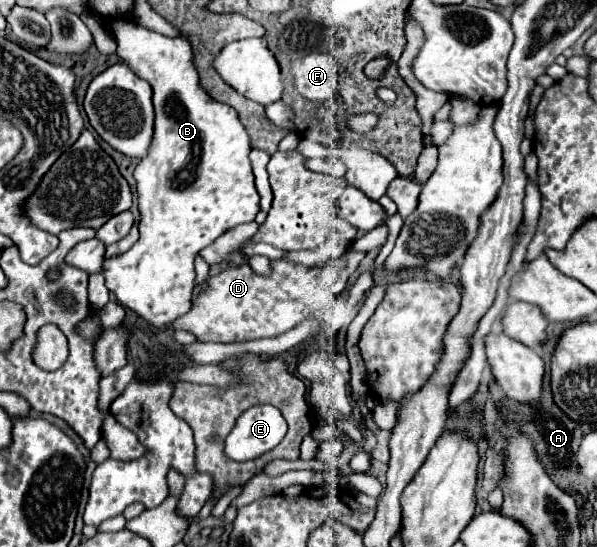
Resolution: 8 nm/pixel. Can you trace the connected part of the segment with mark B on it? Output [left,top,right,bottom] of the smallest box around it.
[103,16,259,326]

